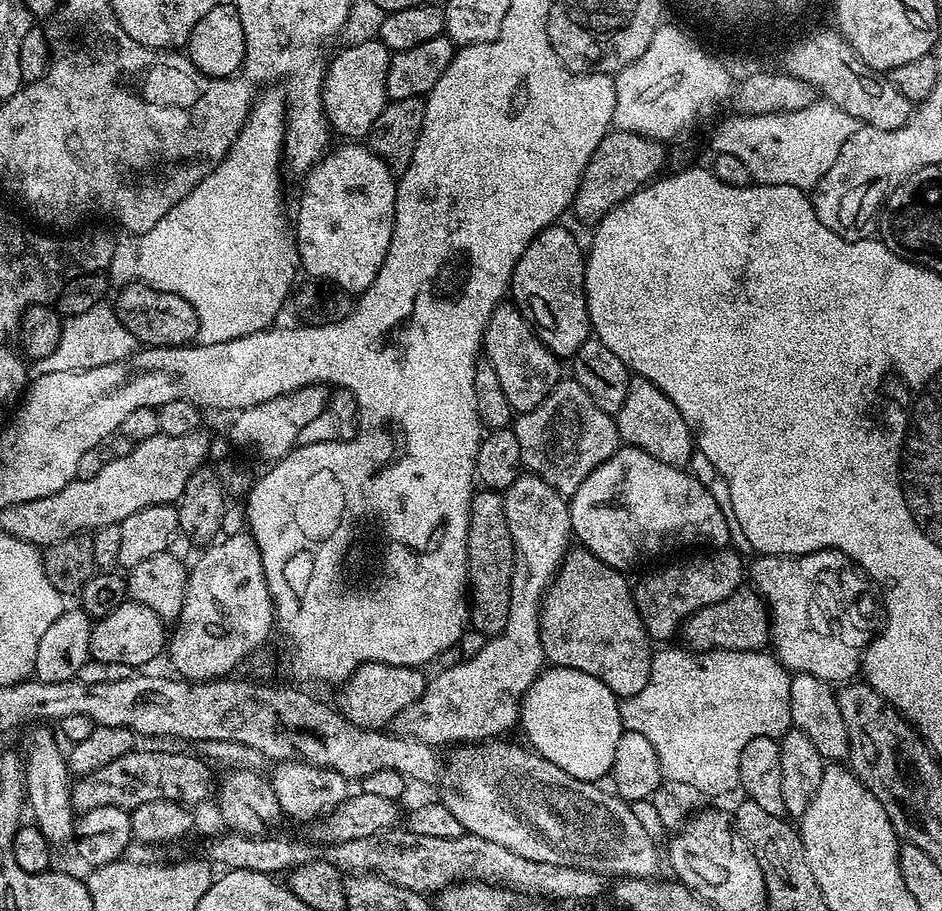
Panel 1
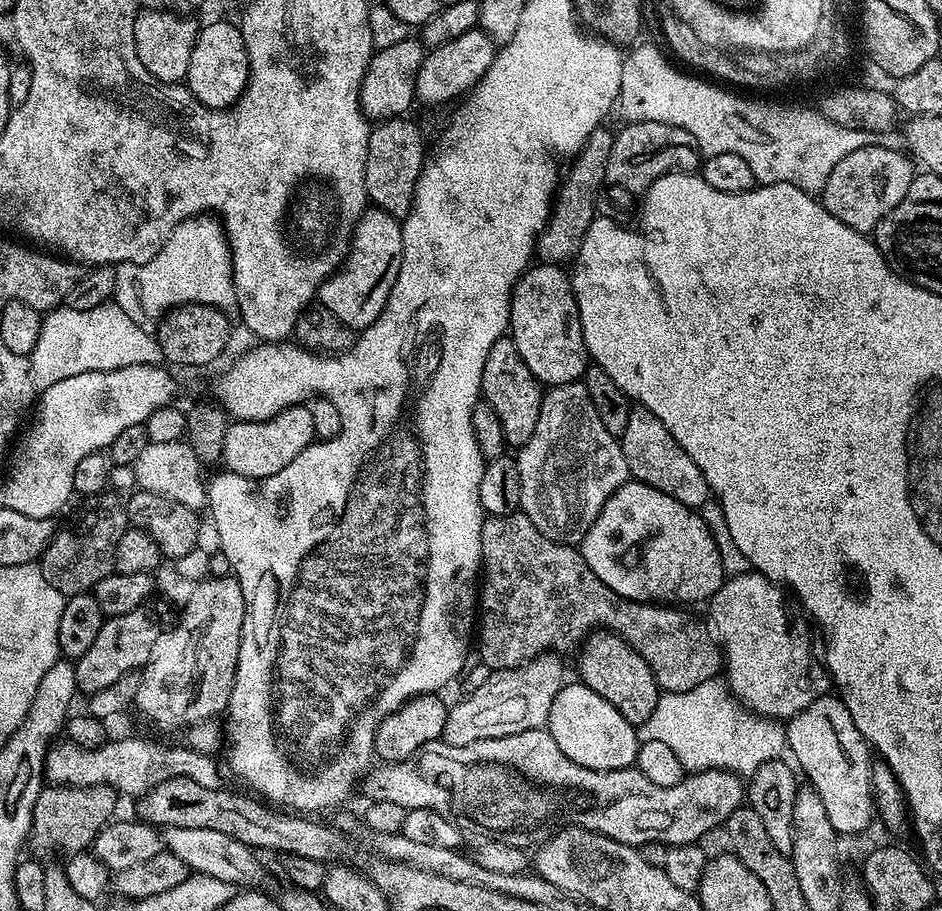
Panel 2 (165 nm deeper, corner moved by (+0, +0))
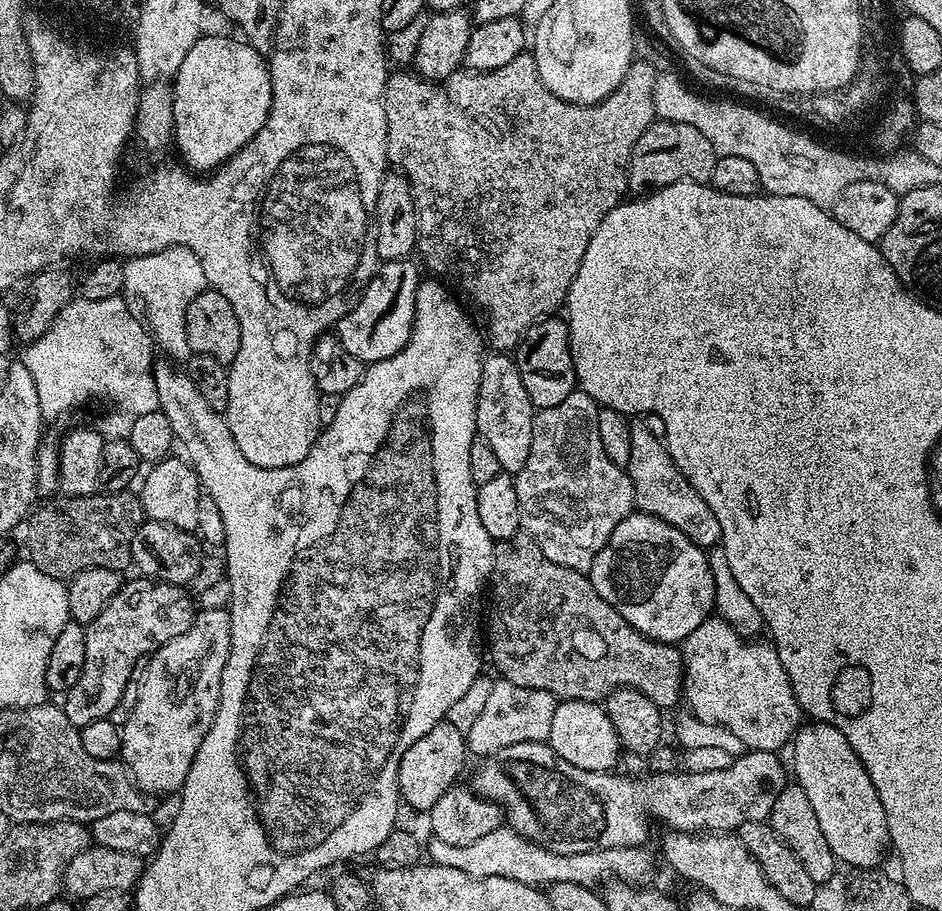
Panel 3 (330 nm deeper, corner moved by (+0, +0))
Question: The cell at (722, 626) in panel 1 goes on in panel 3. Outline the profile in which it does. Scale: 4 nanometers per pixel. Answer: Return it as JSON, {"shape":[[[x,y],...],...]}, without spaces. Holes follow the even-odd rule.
{"shape":[[[517,534],[511,536],[509,540],[495,541],[492,550],[491,588],[492,609],[488,612],[488,652],[492,655],[493,666],[500,671],[499,675],[503,679],[514,682],[514,686],[526,686],[534,690],[552,692],[556,695],[557,701],[588,700],[600,702],[617,688],[633,688],[646,694],[646,698],[650,698],[650,702],[654,702],[654,706],[658,706],[661,710],[669,710],[668,708],[674,707],[676,703],[678,705],[681,703],[684,683],[684,661],[681,649],[674,644],[659,644],[657,640],[651,640],[650,637],[634,630],[634,626],[630,626],[630,622],[626,622],[622,618],[622,614],[618,614],[618,610],[614,610],[614,606],[610,606],[610,602],[606,602],[606,598],[602,598],[602,594],[598,594],[598,590],[594,590],[591,579],[585,573],[575,572],[566,566],[558,566],[554,562],[550,562],[550,558],[546,558],[546,554],[542,554],[538,542],[531,536]]]}

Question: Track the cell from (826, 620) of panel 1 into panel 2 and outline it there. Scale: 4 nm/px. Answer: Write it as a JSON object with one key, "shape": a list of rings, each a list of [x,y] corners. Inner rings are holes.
{"shape":[[[749,570],[740,576],[728,576],[724,585],[706,604],[706,624],[712,639],[722,649],[726,683],[732,695],[757,716],[766,716],[770,720],[781,722],[791,720],[793,716],[806,710],[810,702],[827,696],[830,692],[830,677],[823,663],[818,662],[817,653],[816,656],[812,653],[812,636],[808,633],[809,621],[803,615],[796,616],[797,609],[793,601],[784,600],[784,595],[786,596],[786,592],[781,585],[773,584],[760,572]]]}

